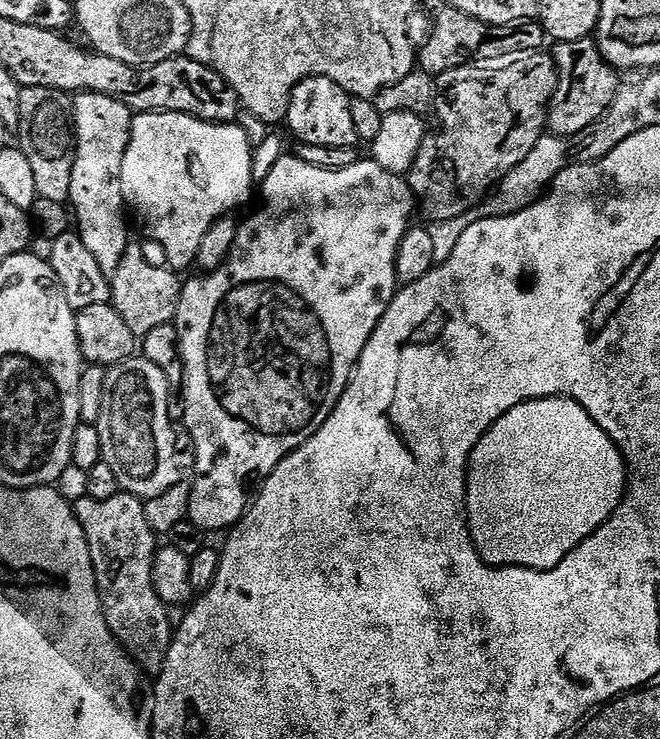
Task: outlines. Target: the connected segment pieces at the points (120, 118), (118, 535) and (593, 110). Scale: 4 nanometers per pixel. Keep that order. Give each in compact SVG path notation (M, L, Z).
M82 92L74 100L76 161L70 178L68 204L82 242L109 274L116 271L130 243L128 216L122 190L122 162L132 137L134 113L131 108L105 92Z
M122 490L114 498L105 500L81 495L81 500L75 501L74 511L86 534L106 622L128 655L149 677L155 678L164 669L166 654L172 645L174 620L172 624L168 617L169 605L156 593L154 570L158 534L152 529L144 506L141 497Z
M595 39L557 43L555 47L554 59L560 77L558 90L548 108L548 128L554 136L579 137L604 117L606 110L614 102L622 80L621 77L616 77L619 76L617 69L600 53L600 45Z

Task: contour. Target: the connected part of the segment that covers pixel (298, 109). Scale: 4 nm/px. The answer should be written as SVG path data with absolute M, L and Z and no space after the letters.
M321 76L306 78L298 82L298 86L294 86L286 127L297 136L300 144L356 148L361 141L354 126L354 117L350 114L352 102L353 97L349 96L346 90L342 90L338 82Z

